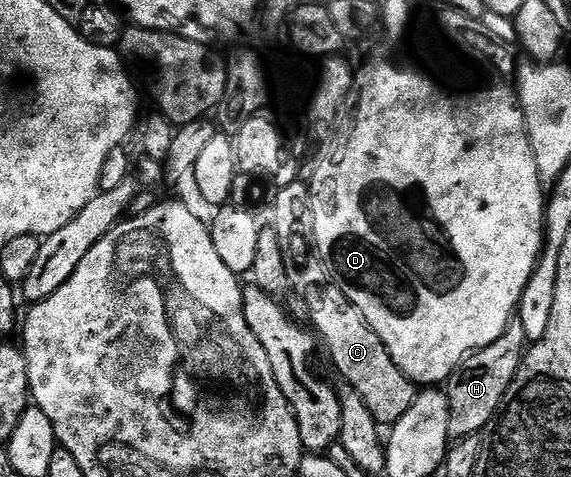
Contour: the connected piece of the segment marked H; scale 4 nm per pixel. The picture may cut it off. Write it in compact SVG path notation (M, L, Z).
M518 317L512 319L506 331L490 345L473 353L449 378L447 431L451 440L477 436L492 421L514 375L520 366L527 344L522 323Z

